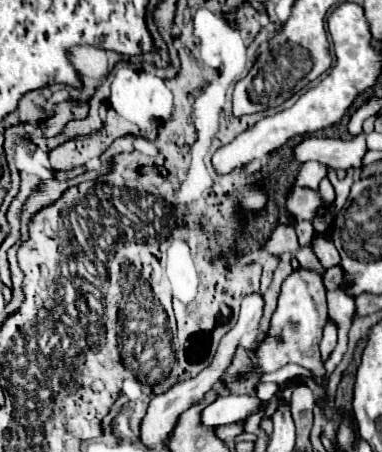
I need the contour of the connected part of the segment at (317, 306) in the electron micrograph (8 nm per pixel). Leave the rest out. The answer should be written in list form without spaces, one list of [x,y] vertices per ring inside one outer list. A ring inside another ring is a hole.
[[[305,268],[293,272],[281,288],[277,310],[271,318],[271,334],[265,338],[263,346],[255,352],[255,362],[259,372],[275,372],[281,366],[293,362],[305,366],[315,372],[315,380],[321,382],[325,368],[319,356],[319,342],[323,326],[327,324],[327,302],[325,302],[325,286],[323,278],[315,272],[307,272]]]

